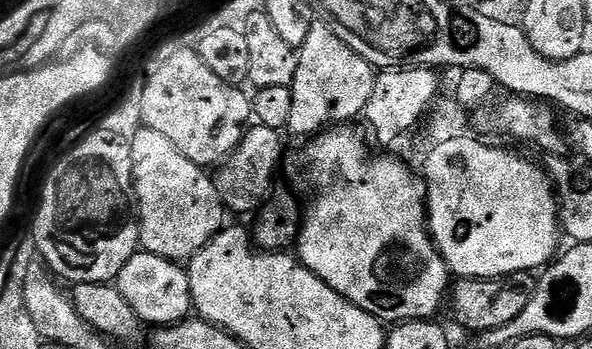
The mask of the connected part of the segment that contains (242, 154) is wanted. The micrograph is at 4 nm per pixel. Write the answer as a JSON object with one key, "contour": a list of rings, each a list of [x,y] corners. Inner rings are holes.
{"contour":[[[261,124],[249,127],[240,139],[240,145],[232,151],[227,160],[215,169],[216,189],[220,195],[220,201],[224,203],[229,213],[255,214],[269,203],[273,195],[272,179],[276,176],[276,167],[279,164],[281,167],[282,157],[285,155],[284,144],[280,141],[280,136],[281,133],[277,129],[267,128]],[[280,155],[282,155],[281,160]]]}

